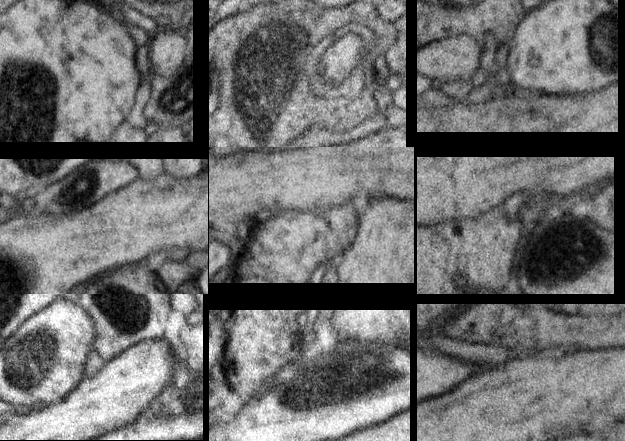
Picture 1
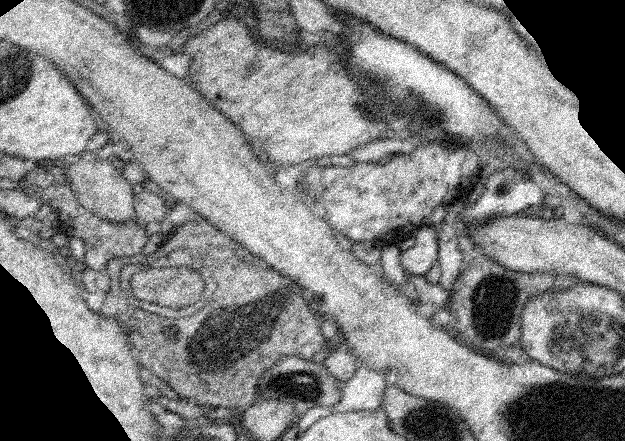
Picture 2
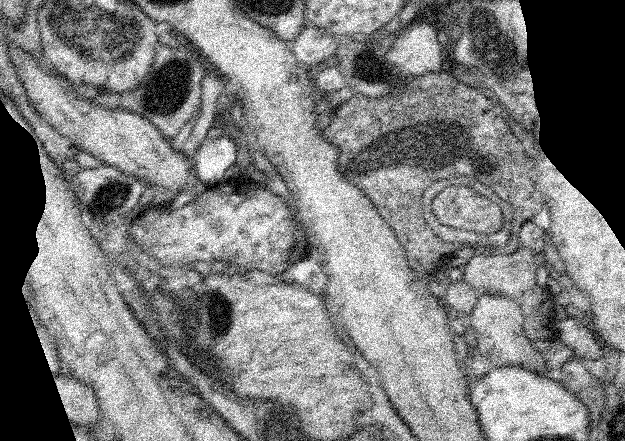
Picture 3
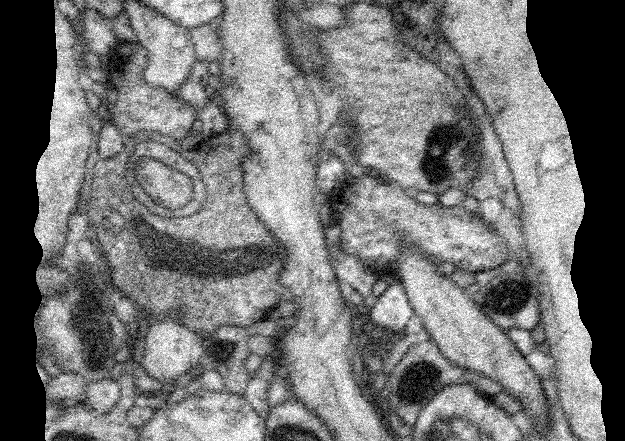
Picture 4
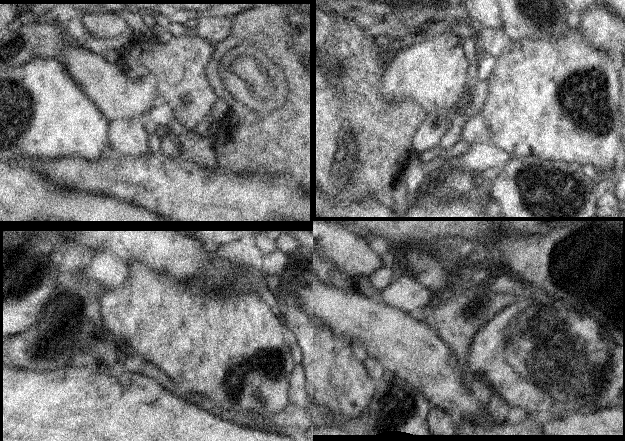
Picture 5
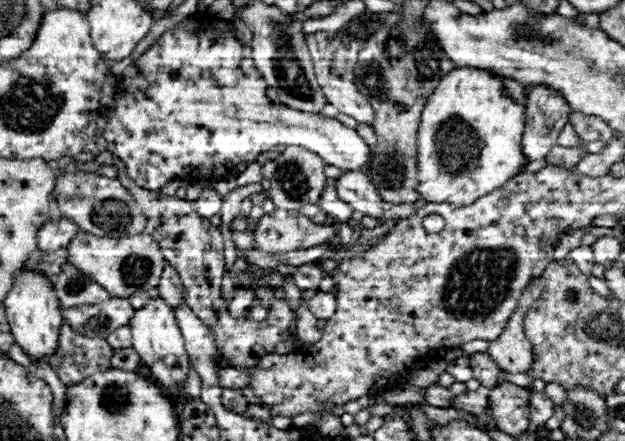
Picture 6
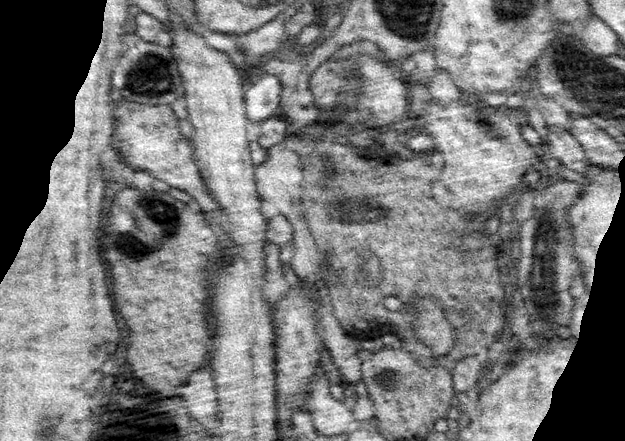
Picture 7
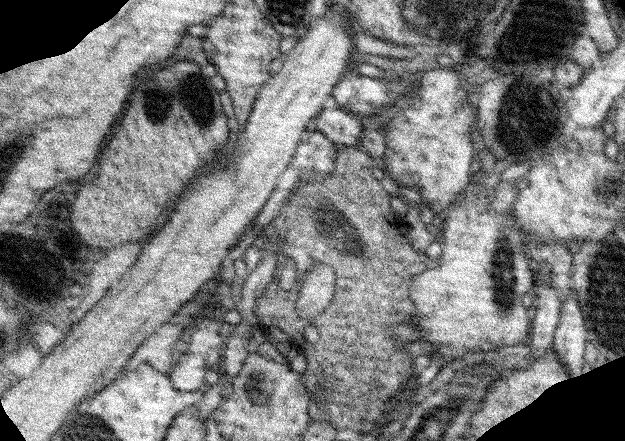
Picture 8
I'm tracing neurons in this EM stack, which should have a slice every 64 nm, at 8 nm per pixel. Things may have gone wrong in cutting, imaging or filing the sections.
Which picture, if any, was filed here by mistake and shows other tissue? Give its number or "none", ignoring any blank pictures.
6

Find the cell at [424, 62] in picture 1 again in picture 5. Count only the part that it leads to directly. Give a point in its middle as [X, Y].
[105, 84]

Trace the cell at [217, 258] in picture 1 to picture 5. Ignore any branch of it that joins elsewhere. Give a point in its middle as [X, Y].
[406, 294]

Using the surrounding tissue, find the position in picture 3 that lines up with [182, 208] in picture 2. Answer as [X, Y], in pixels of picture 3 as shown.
[432, 275]

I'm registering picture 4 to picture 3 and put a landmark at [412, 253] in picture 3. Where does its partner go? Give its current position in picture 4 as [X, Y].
[226, 161]

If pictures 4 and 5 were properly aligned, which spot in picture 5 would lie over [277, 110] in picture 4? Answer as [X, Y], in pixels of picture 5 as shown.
[196, 195]

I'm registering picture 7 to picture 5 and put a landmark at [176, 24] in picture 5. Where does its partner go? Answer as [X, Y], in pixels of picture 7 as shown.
[459, 410]

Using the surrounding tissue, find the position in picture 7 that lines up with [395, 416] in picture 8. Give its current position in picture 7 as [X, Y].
[506, 309]

